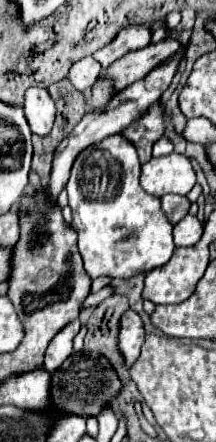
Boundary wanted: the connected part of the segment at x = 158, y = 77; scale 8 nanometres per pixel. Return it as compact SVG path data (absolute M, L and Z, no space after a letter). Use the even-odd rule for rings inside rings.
M180 50L176 54L176 58L172 58L172 62L164 62L164 66L158 66L146 78L142 78L142 80L134 82L132 86L124 88L114 98L114 102L110 102L104 110L100 110L100 114L84 114L82 122L70 132L68 138L64 138L60 142L60 146L54 152L54 164L52 164L52 172L50 172L50 182L46 186L48 188L46 192L48 192L50 202L56 202L58 200L58 194L64 190L64 186L66 186L66 182L70 178L70 168L72 168L72 164L78 158L80 152L84 152L88 146L92 146L92 144L96 144L96 142L112 136L112 134L118 134L120 130L124 130L124 126L132 124L132 120L136 120L140 114L144 114L148 110L148 106L152 106L152 102L158 102L160 100L162 92L170 86L170 82L174 78L174 72L176 72L176 68L178 68L178 64L182 60L182 56L184 56L184 50Z

